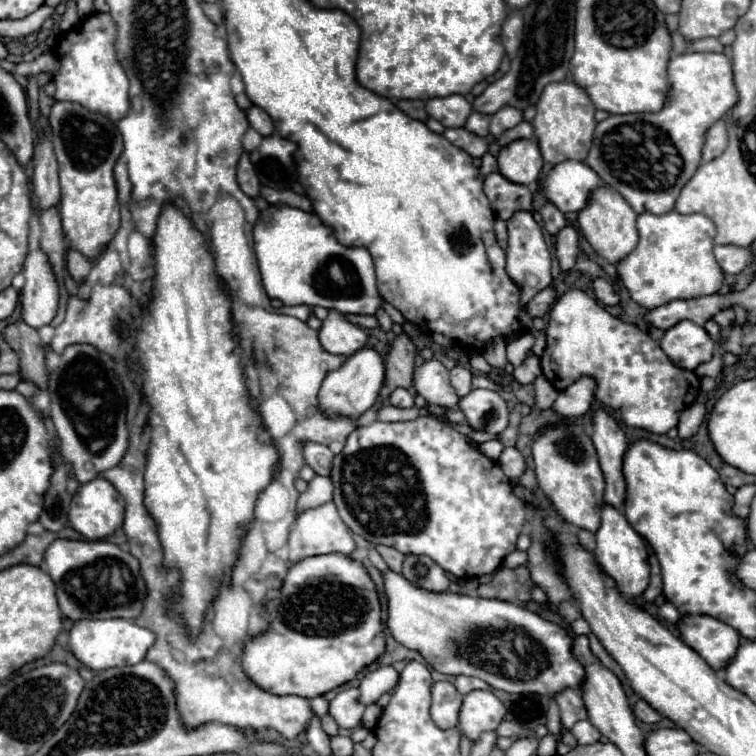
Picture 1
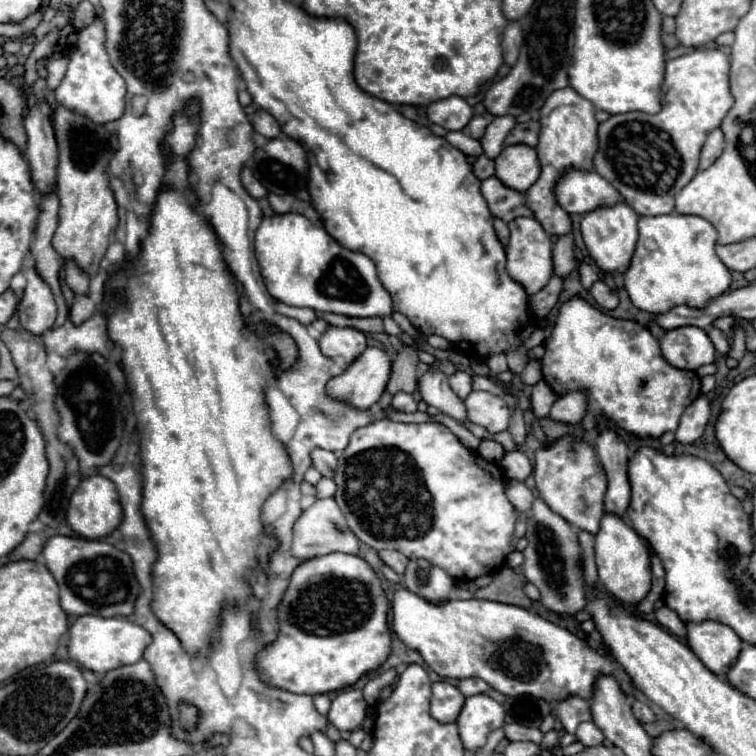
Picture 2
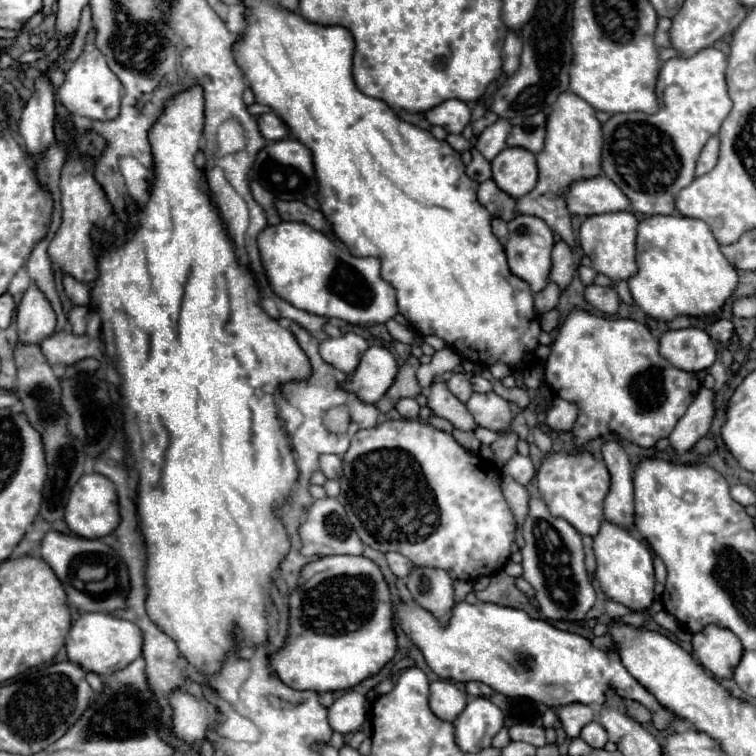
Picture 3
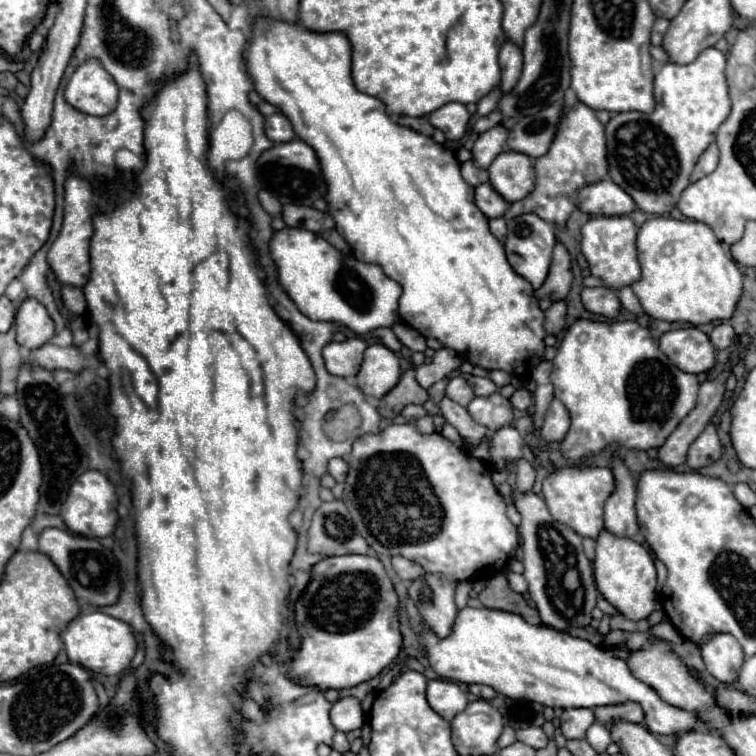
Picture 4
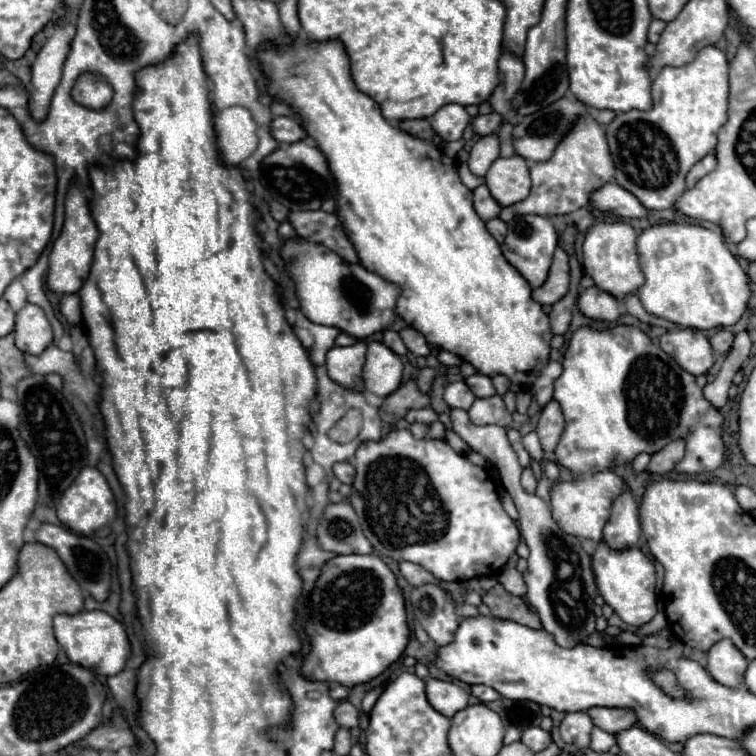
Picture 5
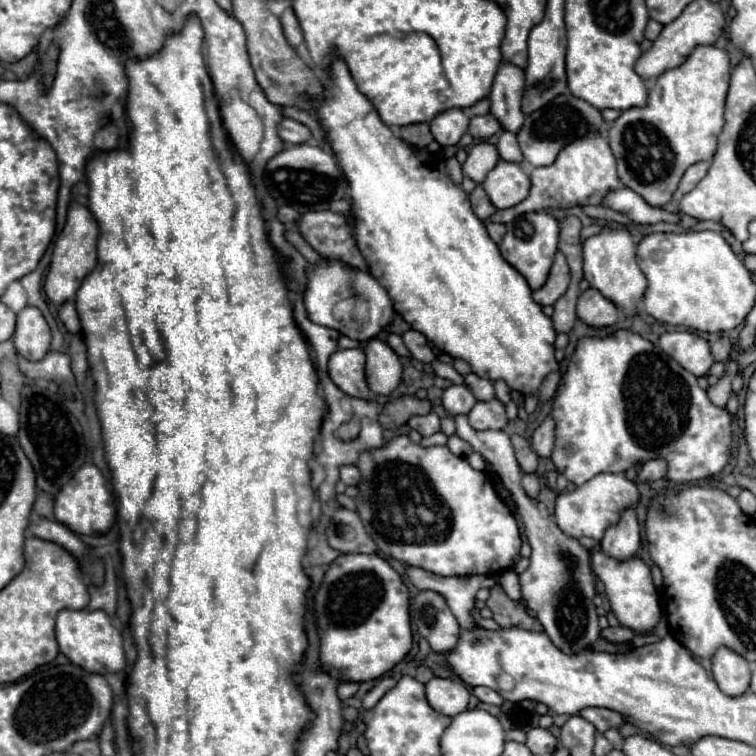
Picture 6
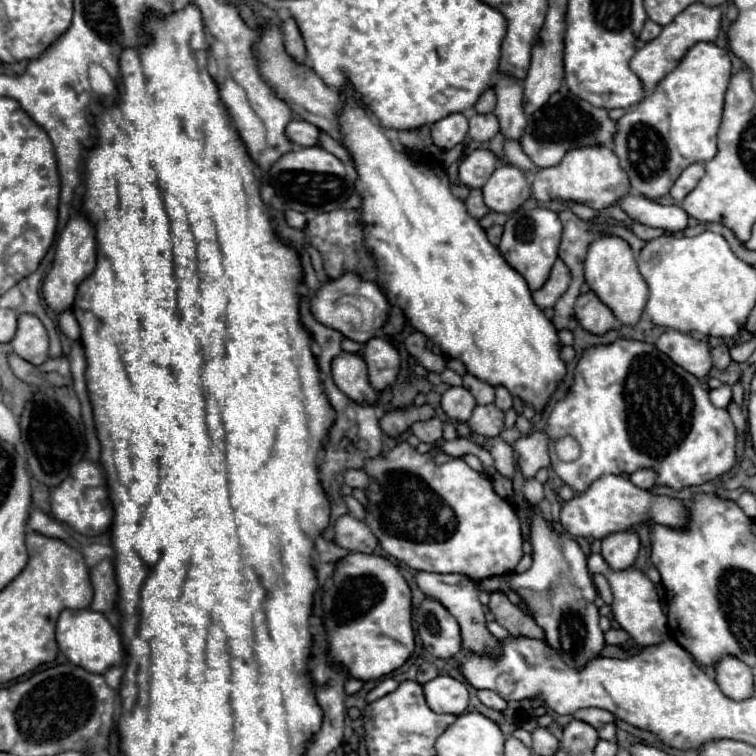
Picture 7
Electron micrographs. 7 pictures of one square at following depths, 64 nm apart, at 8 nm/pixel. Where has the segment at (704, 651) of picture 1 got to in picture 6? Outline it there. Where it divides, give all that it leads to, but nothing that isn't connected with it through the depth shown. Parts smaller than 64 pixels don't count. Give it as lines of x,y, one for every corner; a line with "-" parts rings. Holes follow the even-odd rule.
720,648
712,658
714,680
728,696
744,694
750,688
750,670
752,666
730,648

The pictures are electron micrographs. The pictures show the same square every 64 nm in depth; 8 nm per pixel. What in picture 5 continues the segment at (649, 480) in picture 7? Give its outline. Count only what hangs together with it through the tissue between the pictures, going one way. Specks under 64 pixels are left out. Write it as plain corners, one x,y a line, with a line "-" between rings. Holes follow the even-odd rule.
676,440
676,442
670,442
664,450
656,452
648,464
648,472
652,474
668,474
674,464
684,456
684,442
682,440

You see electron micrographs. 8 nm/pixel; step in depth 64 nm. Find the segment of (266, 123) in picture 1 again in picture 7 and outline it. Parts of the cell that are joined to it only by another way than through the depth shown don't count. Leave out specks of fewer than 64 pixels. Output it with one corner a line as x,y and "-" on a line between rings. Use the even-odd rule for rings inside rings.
292,120
286,128
286,134
294,144
300,144
300,146
320,144
320,130
306,120

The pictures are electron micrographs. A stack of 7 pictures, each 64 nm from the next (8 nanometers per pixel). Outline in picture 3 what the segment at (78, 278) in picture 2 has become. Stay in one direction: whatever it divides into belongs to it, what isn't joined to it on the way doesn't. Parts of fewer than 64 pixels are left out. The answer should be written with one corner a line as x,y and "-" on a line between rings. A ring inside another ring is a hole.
66,276
64,278
64,290
68,294
68,298
72,300
74,306
86,306
90,304
90,294
88,294
88,286
82,282
76,282
74,278

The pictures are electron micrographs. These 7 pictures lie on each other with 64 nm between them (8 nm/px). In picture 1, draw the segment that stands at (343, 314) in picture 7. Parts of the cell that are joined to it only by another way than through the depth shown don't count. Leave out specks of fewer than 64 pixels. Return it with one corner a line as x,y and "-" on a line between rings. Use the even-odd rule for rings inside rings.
270,206
268,210
262,210
254,226
254,250
266,294
286,306
306,304
310,308
322,306
326,310
338,310
342,314
376,314
384,304
384,298
380,296
376,286
376,274
370,254
364,248
342,246
332,236
332,230
326,228
316,214
306,214
298,208
288,206

